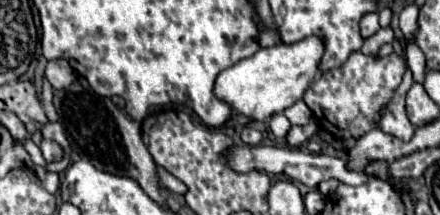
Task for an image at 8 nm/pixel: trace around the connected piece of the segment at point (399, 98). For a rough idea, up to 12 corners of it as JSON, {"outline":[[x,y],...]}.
{"outline":[[411,70],[403,74],[379,128],[409,142],[415,128],[405,114],[405,94],[413,84]]}

